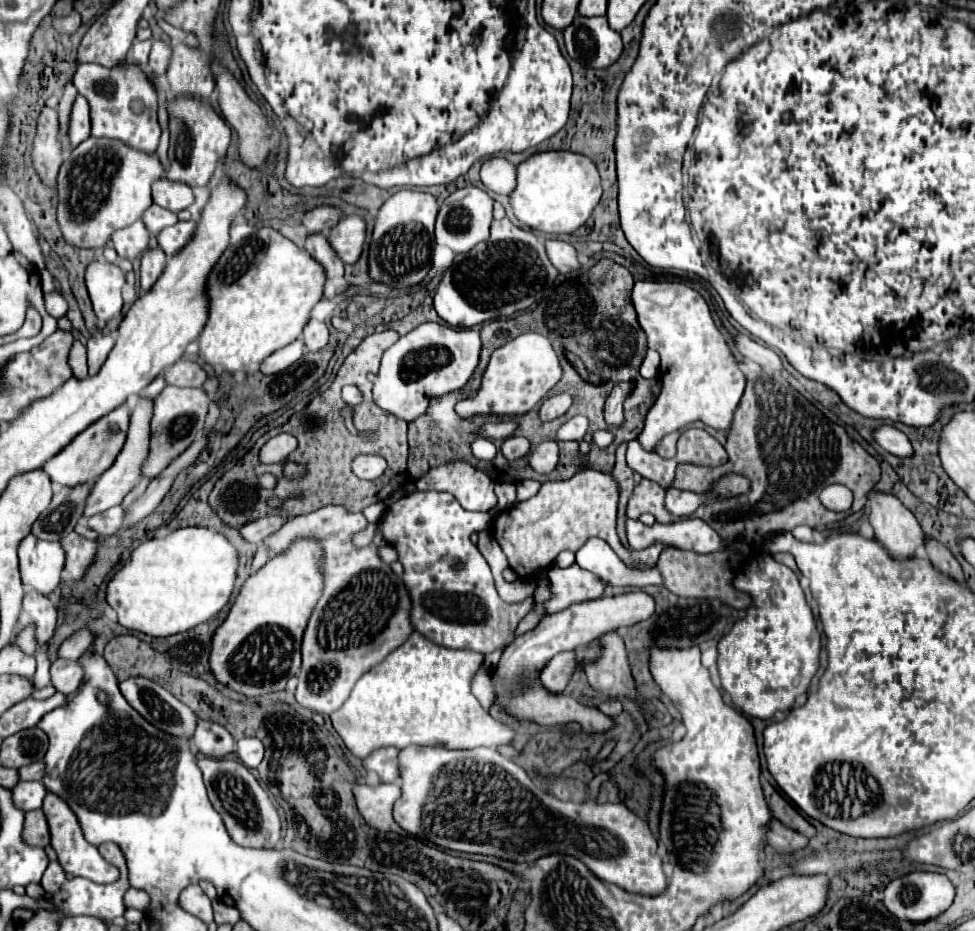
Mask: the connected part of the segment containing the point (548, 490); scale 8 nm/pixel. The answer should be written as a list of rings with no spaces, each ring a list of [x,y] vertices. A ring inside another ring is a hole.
[[[580,469],[568,481],[548,481],[540,487],[540,493],[524,503],[516,503],[512,509],[500,511],[492,519],[492,535],[506,553],[510,567],[520,577],[534,577],[540,569],[554,563],[560,551],[578,551],[584,541],[593,536],[605,540],[618,557],[626,563],[638,563],[638,569],[656,567],[658,543],[644,551],[626,549],[616,533],[616,513],[618,513],[618,483],[614,475],[596,469]]]

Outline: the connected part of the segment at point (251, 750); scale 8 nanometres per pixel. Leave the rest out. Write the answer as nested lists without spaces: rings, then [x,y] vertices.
[[[240,739],[238,741],[238,747],[236,747],[236,755],[238,759],[250,767],[250,769],[256,769],[264,757],[264,747],[262,747],[262,741],[258,739]]]

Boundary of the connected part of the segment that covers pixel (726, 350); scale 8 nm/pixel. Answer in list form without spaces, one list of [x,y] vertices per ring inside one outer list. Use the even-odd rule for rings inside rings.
[[[636,281],[632,303],[636,307],[640,327],[648,335],[648,347],[656,349],[662,357],[662,393],[648,411],[643,430],[637,437],[641,445],[656,453],[662,437],[696,421],[718,431],[730,431],[734,409],[744,393],[746,377],[738,369],[728,343],[714,325],[708,303],[698,291],[682,283],[666,281]]]

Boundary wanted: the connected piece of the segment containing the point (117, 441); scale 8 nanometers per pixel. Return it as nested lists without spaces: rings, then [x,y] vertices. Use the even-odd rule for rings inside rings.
[[[122,403],[122,407],[110,411],[110,415],[104,415],[102,419],[86,427],[86,431],[78,433],[66,447],[62,447],[62,451],[58,451],[58,455],[54,455],[54,459],[44,463],[44,471],[50,475],[52,483],[68,487],[74,487],[78,483],[94,483],[114,463],[116,455],[120,453],[128,433],[128,417],[130,407],[128,403]]]

